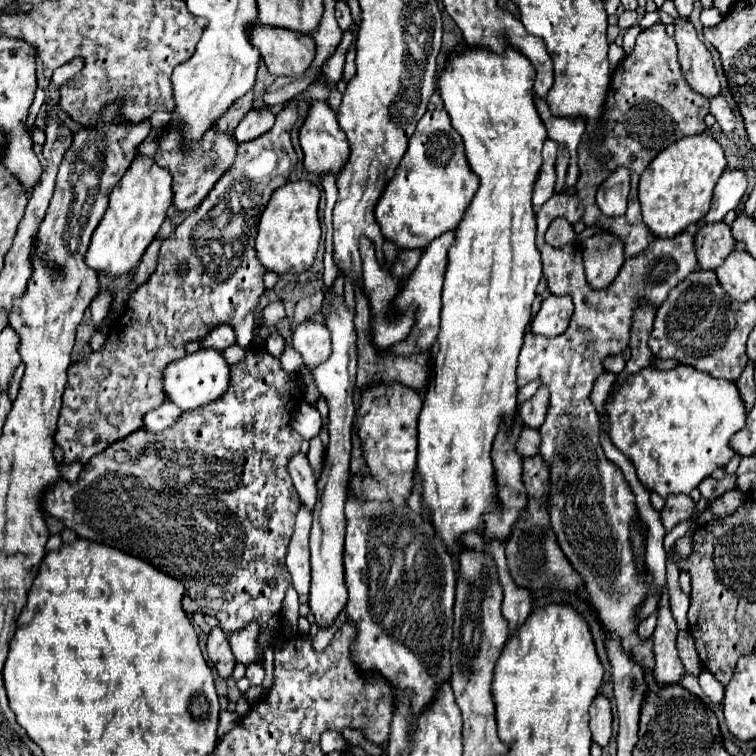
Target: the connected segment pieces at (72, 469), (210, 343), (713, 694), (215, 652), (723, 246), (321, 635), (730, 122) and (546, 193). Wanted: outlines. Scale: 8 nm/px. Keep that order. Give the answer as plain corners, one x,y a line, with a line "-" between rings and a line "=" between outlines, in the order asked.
81,462
59,464
59,472
61,472
61,476
63,476
65,480
73,480
73,478
77,478
77,476
79,476
79,472
81,472
81,468
83,468
83,464
81,464
=
221,324
217,328
213,328
205,338
203,338
203,346
207,348
217,348
217,350
225,350
229,346
235,344
235,332
231,326
227,324
=
703,670
699,674
699,684
703,688
703,692
711,698
711,702
719,704
723,700
723,684
717,682
717,678
709,670
=
219,626
213,628
211,634
209,634
207,656
209,656
211,664
213,664
213,668
217,670
219,678
229,678
231,676
233,666
235,666
235,656
231,654
227,636
225,636
225,632
=
725,222
705,224
695,236
697,260
703,270
715,270
735,248
735,238
=
341,612
341,616
338,616
333,626
319,630
319,632
313,639
313,649
316,652
321,652
322,650
324,650
329,645
335,632
337,632
337,630
343,623
345,623
345,612
=
717,96
717,100
711,100
711,114
715,116
723,132
735,130
735,114
723,96
=
547,140
543,146
543,168
541,168
541,174
537,178
535,192
533,192
533,204
537,208
541,208
553,196
553,188
557,180
555,158
557,158
557,144
553,144
553,140

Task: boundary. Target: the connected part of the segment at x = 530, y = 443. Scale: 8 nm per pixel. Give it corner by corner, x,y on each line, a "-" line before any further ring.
525,426
523,434
521,434
521,440
519,440
519,444
517,444
517,446
519,446
519,452
521,452
525,458
535,456
535,454
539,452
539,444
541,444
539,432
533,430
533,428
529,428
529,426

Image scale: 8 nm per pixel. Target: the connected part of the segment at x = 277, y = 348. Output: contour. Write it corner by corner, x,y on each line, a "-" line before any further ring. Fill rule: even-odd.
269,336
269,346
267,346
267,350
269,350
269,354
271,354
273,358
281,358
281,354
283,354
283,350
285,350
285,342
281,340
281,336

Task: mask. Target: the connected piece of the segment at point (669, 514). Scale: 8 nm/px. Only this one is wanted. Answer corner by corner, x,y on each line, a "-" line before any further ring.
669,496
665,500
665,508
661,510
661,520
667,530
677,526
679,522
687,520
695,510
695,502
691,496

